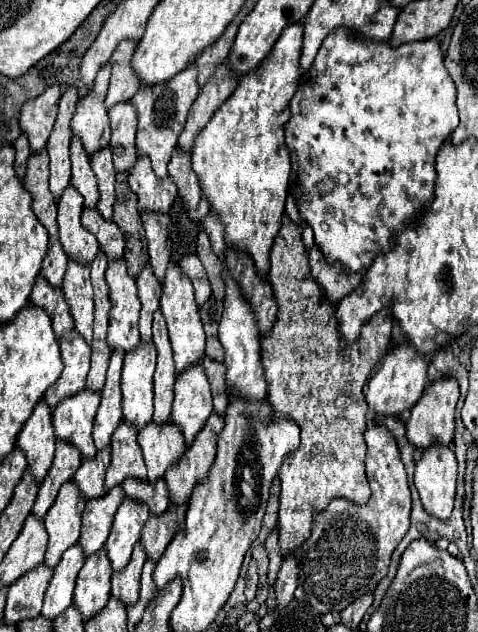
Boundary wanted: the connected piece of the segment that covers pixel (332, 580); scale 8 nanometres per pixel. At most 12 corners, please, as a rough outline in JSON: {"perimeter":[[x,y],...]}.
{"perimeter":[[370,426],[372,486],[332,502],[296,552],[320,614],[372,594],[410,526],[396,440]]}

